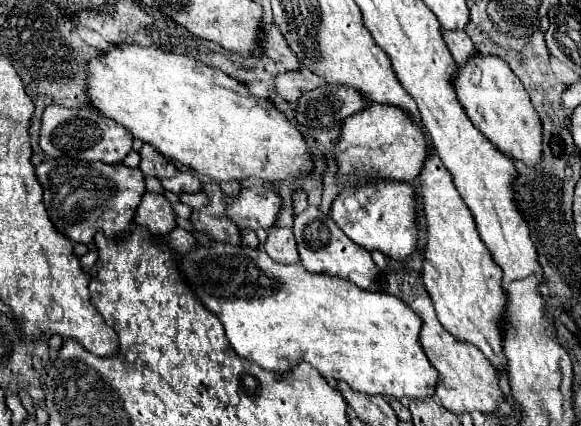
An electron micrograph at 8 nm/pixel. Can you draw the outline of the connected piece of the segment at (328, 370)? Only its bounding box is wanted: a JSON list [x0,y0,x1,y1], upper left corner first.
[180,242,438,398]

